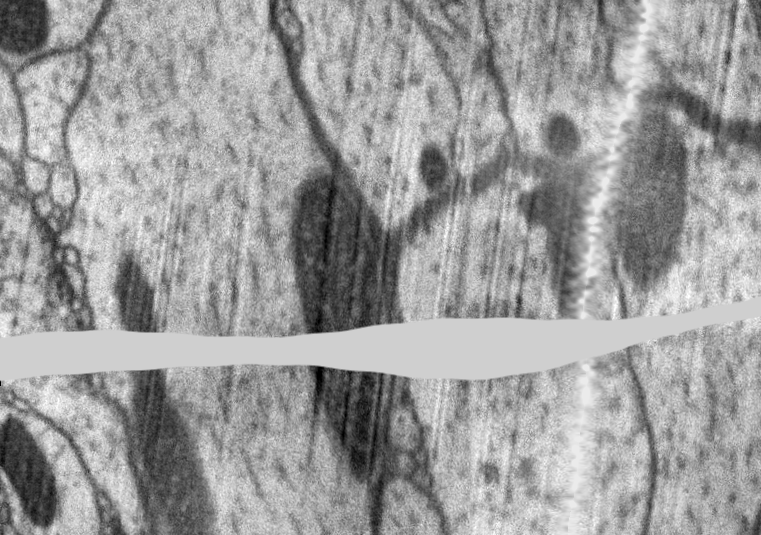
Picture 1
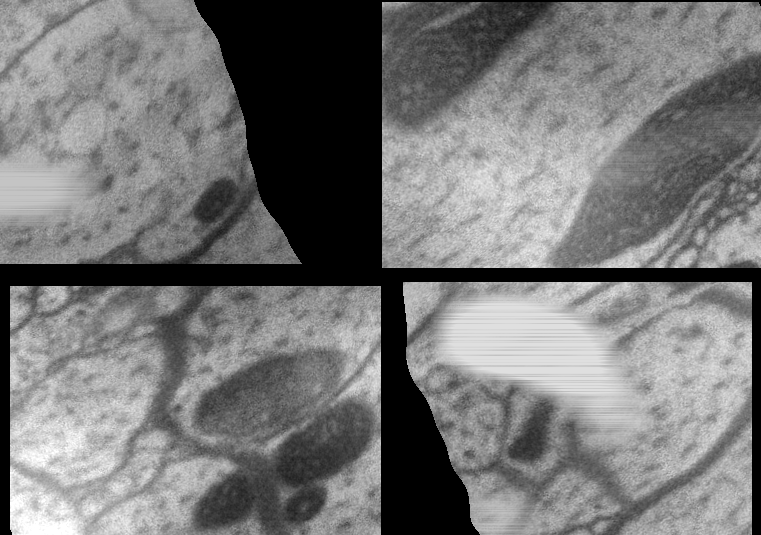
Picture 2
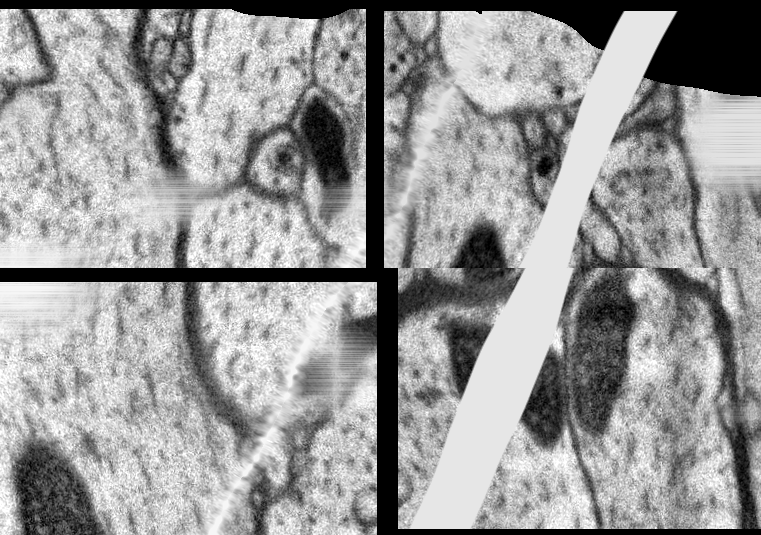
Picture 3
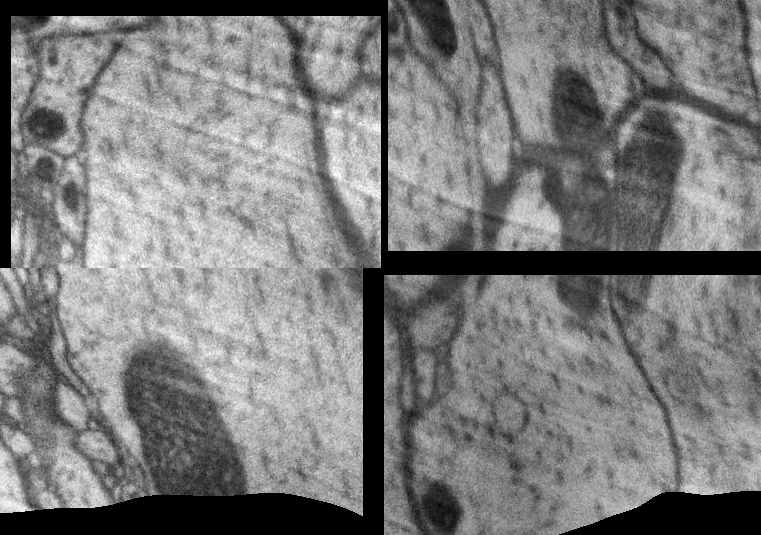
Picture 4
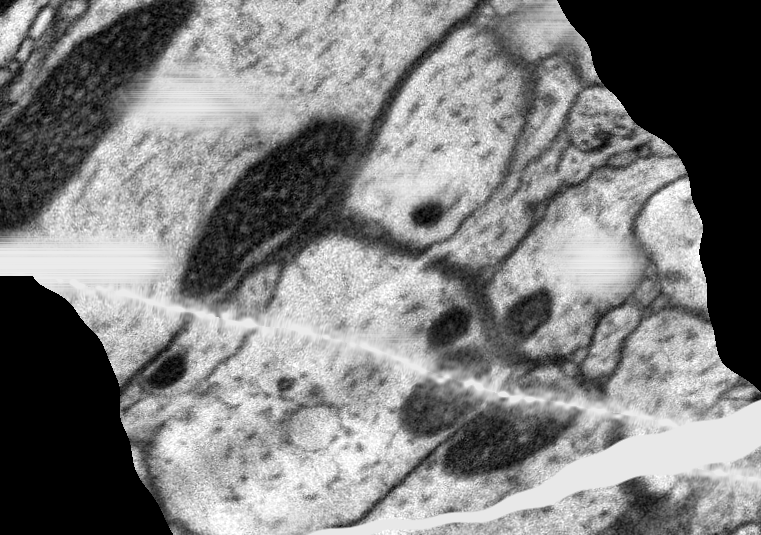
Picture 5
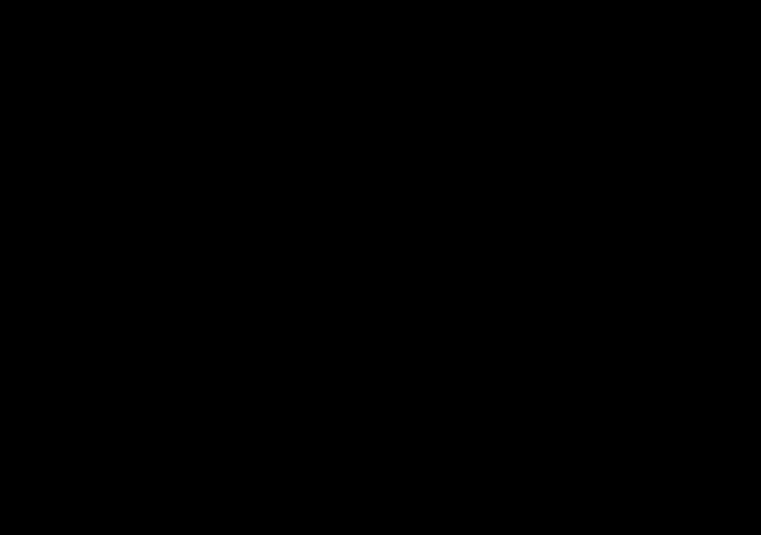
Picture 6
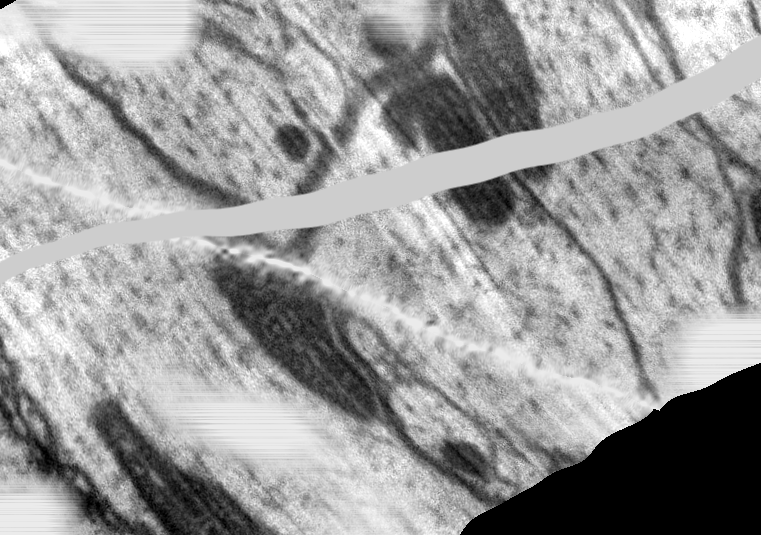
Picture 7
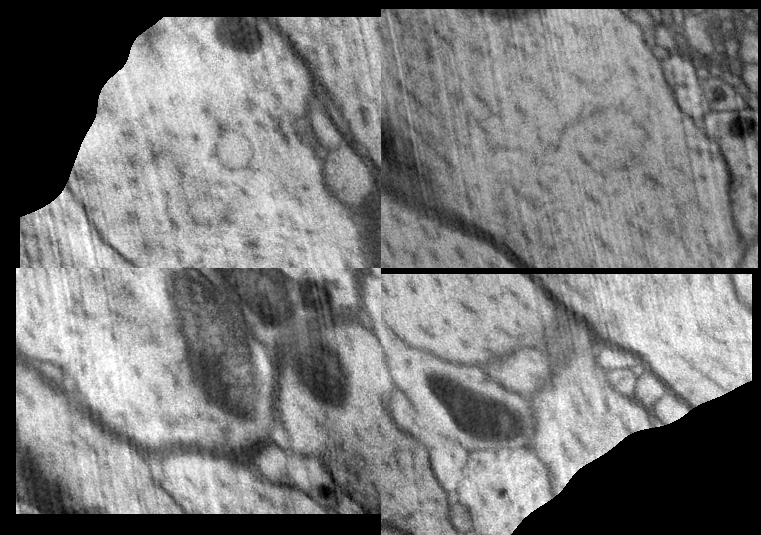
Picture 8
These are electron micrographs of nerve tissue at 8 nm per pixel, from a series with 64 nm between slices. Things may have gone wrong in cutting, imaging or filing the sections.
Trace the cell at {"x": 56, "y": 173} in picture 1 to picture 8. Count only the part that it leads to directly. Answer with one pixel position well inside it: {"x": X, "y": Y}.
{"x": 679, "y": 76}

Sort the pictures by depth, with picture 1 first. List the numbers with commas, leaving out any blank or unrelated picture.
1, 7, 5, 2, 8, 4, 3

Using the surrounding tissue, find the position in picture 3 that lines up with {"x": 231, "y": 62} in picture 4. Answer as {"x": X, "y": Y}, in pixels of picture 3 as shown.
{"x": 102, "y": 116}

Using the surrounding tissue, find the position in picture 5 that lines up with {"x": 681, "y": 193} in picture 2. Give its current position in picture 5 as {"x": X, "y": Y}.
{"x": 41, "y": 95}

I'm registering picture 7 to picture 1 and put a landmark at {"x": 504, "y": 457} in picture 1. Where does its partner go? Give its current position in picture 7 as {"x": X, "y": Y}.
{"x": 446, "y": 313}

